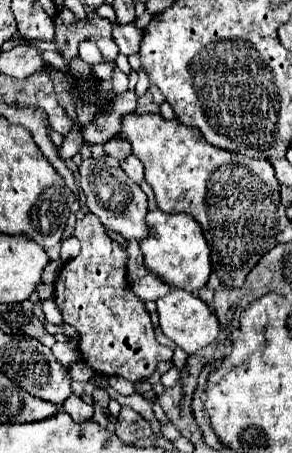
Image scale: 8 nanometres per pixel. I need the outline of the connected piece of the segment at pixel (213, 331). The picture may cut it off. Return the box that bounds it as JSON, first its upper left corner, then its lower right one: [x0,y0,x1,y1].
[157,289,221,353]

